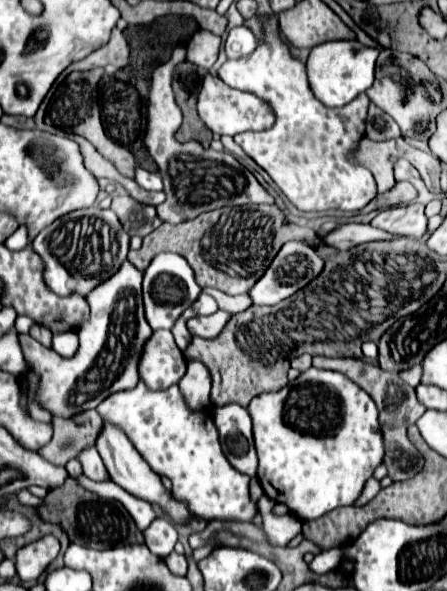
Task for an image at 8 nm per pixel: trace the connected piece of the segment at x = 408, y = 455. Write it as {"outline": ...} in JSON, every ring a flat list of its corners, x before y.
{"outline":[[313,357,313,367,321,367,321,369,333,369,333,371,341,371,343,375,347,375,351,381,355,381,363,391,367,391,377,409,379,409,379,425,383,429,383,437,385,437,385,465,389,467,389,477,393,481,407,481,413,479,425,465,425,459,421,457,421,453,411,445,409,437,407,437,407,427,411,423,415,423,427,409,425,405,419,403,415,389,411,385,407,385,397,373,383,373,379,367,369,365,365,361,359,359,327,359,327,357]]}

